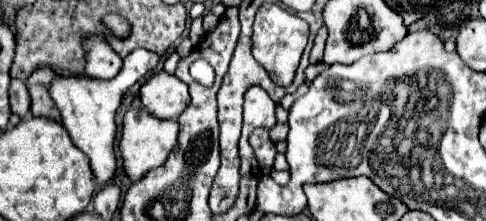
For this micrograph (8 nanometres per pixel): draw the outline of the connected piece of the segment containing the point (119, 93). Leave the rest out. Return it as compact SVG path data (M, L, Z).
M134 49L126 59L122 71L114 79L92 79L90 75L56 75L50 83L50 97L54 99L62 123L68 129L72 143L84 151L90 159L92 173L96 181L106 183L112 179L114 169L116 169L116 157L114 157L114 133L116 133L116 109L122 103L124 93L144 75L148 75L160 61L160 55L144 51L144 49Z

